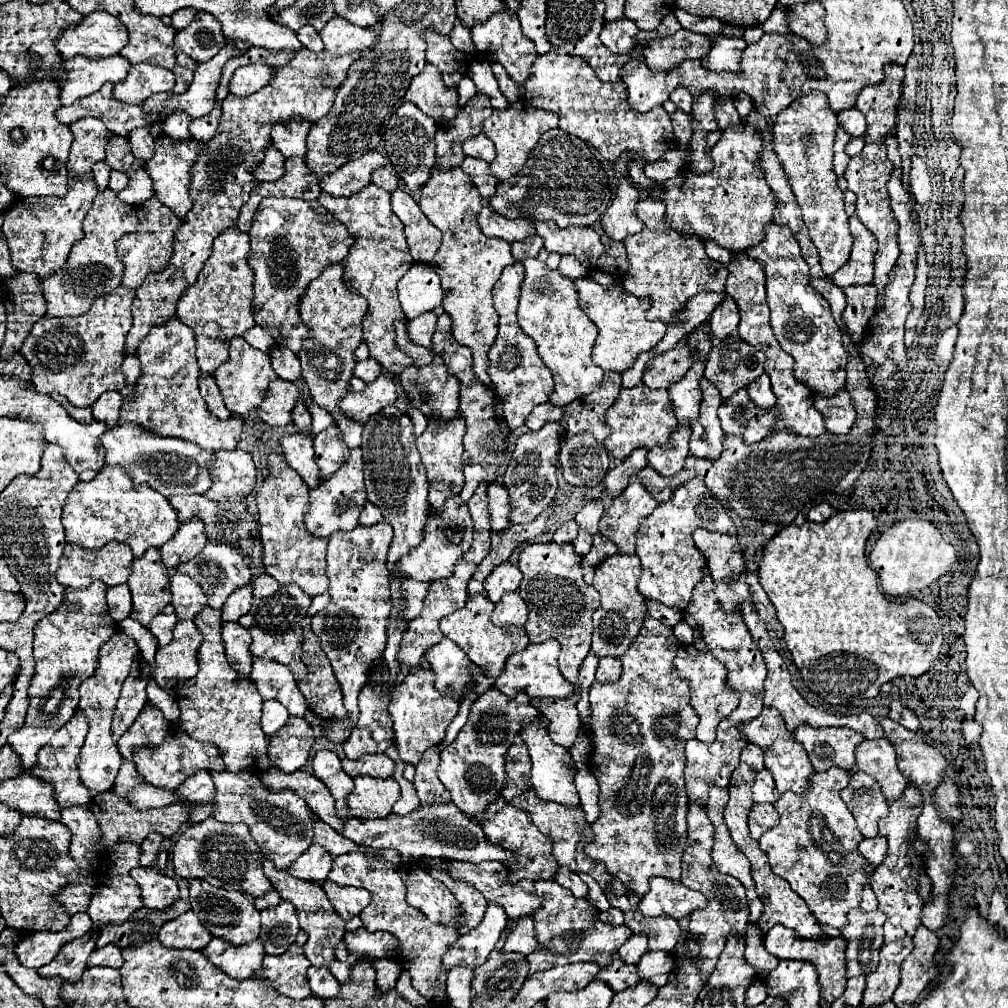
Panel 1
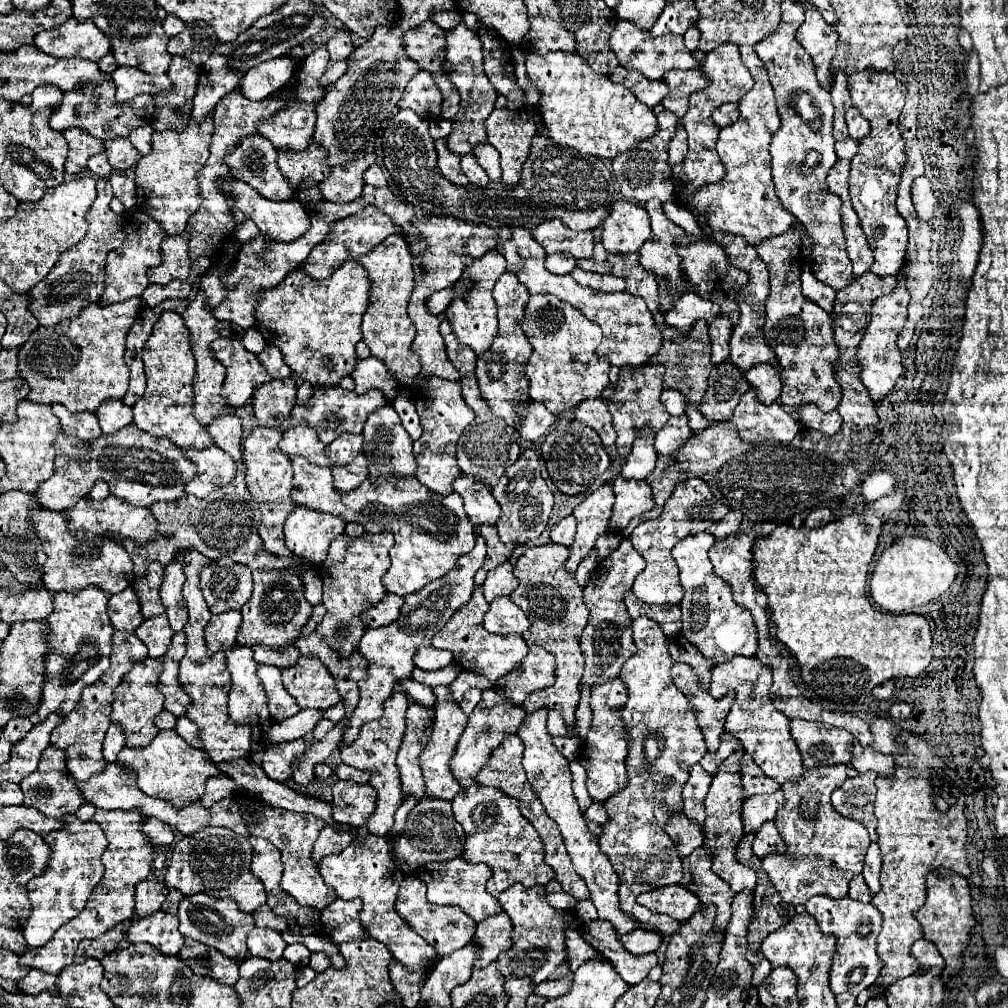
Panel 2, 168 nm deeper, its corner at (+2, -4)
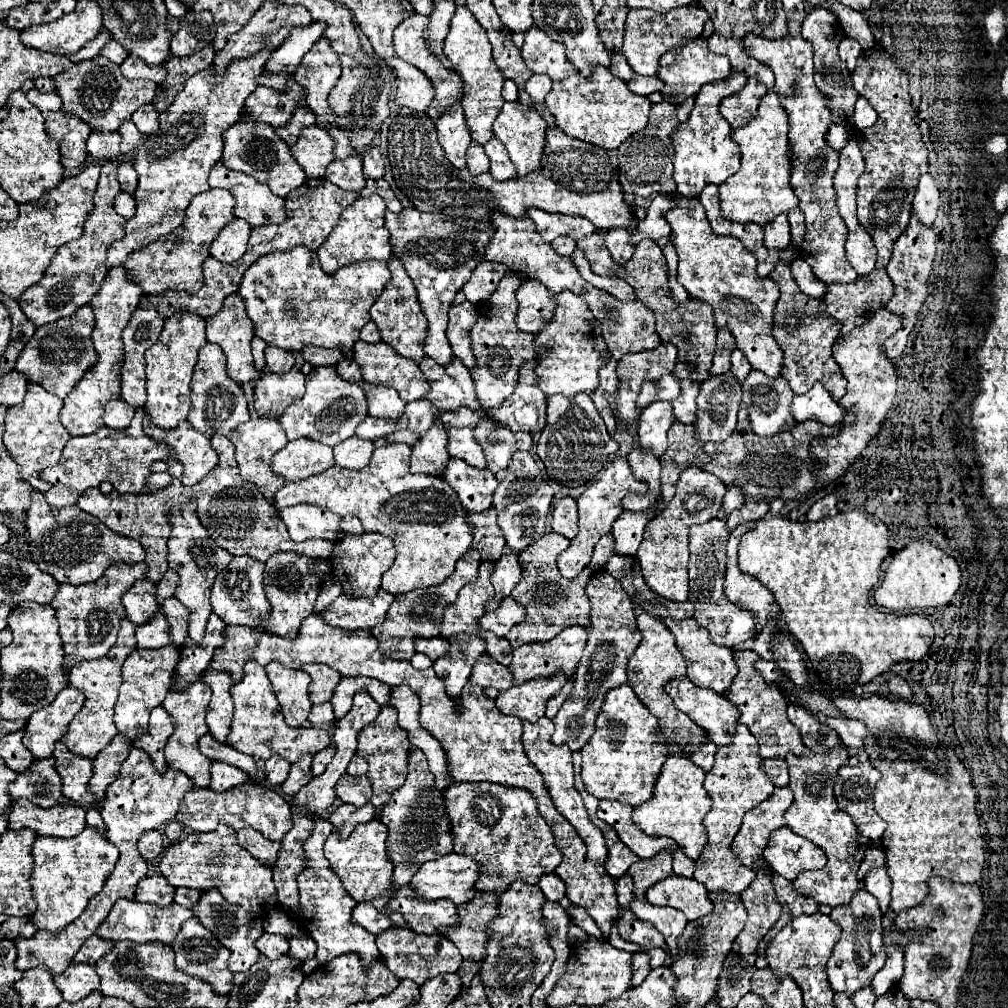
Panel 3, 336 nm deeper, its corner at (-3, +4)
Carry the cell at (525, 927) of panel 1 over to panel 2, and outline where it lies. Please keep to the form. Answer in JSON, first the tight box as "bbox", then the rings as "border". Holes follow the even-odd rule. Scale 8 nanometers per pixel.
{"bbox":[475,912,513,968],"border":[[[505,912],[485,918],[483,922],[477,924],[475,938],[481,944],[481,958],[477,960],[475,968],[489,966],[493,960],[499,958],[499,954],[509,950],[511,930],[513,930],[513,926],[509,922],[509,914],[505,914]]]}

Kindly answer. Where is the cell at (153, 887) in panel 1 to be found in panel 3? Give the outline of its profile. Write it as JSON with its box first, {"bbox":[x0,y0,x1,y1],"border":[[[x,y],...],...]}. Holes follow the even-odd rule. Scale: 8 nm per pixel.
{"bbox":[136,876,176,908],"border":[[[150,876],[150,878],[140,880],[140,884],[136,888],[136,900],[164,908],[174,902],[174,890],[176,888],[170,886],[170,882],[166,882],[166,878]]]}

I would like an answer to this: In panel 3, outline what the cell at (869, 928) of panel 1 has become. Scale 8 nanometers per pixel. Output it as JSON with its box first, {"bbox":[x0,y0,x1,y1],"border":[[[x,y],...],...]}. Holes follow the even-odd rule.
{"bbox":[826,888,886,994],"border":[[[864,888],[858,890],[858,894],[852,898],[850,904],[836,906],[830,914],[834,922],[840,924],[842,936],[838,944],[832,950],[832,956],[826,964],[828,982],[834,992],[842,994],[854,994],[866,986],[870,986],[874,974],[884,966],[886,954],[882,944],[882,912],[878,908],[878,902],[874,896],[870,896]]]}

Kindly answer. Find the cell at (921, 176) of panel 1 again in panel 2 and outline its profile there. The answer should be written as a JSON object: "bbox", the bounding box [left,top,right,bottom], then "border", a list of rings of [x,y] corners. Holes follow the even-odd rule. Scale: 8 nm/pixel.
{"bbox":[911,176,937,222],"border":[[[917,176],[913,180],[913,186],[911,186],[911,192],[913,192],[913,204],[915,204],[915,210],[919,216],[925,218],[925,222],[929,222],[929,218],[933,218],[933,212],[935,212],[935,204],[937,204],[937,198],[933,194],[933,184],[927,176]]]}

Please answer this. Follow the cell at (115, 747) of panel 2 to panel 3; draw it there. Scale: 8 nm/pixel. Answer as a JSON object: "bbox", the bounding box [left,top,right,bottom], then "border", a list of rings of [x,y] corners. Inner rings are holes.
{"bbox":[90,734,130,802],"border":[[[116,734],[116,738],[98,752],[98,758],[94,758],[94,776],[90,778],[90,794],[96,798],[96,802],[102,802],[106,796],[106,788],[114,778],[120,774],[122,762],[126,760],[126,754],[130,752],[130,740],[122,734]]]}

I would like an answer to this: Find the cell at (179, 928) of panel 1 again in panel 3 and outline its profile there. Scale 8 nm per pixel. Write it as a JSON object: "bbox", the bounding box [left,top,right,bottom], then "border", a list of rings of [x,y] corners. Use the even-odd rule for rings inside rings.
{"bbox":[96,900,194,944],"border":[[[120,900],[114,904],[114,908],[110,910],[110,914],[106,916],[106,920],[98,926],[96,936],[106,938],[110,942],[118,942],[118,940],[132,940],[132,942],[164,942],[164,944],[172,944],[182,922],[192,918],[194,910],[180,906],[180,904],[170,904],[166,908],[160,906],[152,906],[152,904],[140,904],[136,900]]]}

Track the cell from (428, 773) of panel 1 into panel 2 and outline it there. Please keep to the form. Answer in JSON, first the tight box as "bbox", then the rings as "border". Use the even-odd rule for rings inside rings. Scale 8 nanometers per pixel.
{"bbox":[421,686,467,800],"border":[[[437,686],[433,688],[437,702],[435,702],[435,724],[433,724],[433,738],[431,742],[425,746],[425,750],[421,752],[421,770],[423,770],[423,778],[425,778],[425,798],[441,798],[441,800],[451,800],[455,798],[455,794],[461,790],[461,786],[457,784],[457,780],[451,776],[449,772],[449,758],[455,752],[457,740],[461,736],[461,732],[467,726],[467,714],[459,708],[459,704],[453,700],[451,692],[445,686]]]}

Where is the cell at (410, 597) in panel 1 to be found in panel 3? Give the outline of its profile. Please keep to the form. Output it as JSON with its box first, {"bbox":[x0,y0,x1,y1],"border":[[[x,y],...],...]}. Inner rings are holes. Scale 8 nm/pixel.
{"bbox":[322,590,394,630],"border":[[[378,590],[378,594],[370,598],[346,598],[344,594],[336,598],[324,612],[322,618],[326,624],[342,630],[358,630],[358,628],[374,628],[386,620],[386,612],[392,604],[394,596],[386,590]]]}

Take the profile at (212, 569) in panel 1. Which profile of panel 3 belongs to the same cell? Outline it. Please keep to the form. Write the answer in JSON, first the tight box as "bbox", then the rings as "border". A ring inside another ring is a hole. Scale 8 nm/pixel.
{"bbox":[212,556,270,628],"border":[[[234,556],[230,566],[222,570],[212,584],[212,608],[226,624],[244,624],[260,628],[270,614],[270,602],[264,594],[264,564],[250,556]]]}

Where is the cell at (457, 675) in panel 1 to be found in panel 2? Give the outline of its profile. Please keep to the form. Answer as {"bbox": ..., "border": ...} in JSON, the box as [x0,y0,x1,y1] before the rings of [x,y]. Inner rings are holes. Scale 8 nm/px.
{"bbox":[415,646,453,670],"border":[[[421,646],[415,654],[415,666],[421,670],[441,670],[453,662],[453,654],[449,650],[439,650],[435,646]]]}

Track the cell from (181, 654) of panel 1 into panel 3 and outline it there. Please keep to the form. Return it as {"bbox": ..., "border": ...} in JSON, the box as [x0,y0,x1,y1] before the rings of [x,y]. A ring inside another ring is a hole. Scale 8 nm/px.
{"bbox":[162,680,212,788],"border":[[[198,680],[198,682],[190,684],[190,688],[186,688],[182,692],[170,690],[164,704],[162,704],[164,710],[174,720],[174,732],[168,738],[166,748],[164,748],[166,762],[168,762],[168,766],[174,766],[174,770],[182,770],[182,774],[190,776],[192,782],[194,782],[194,788],[208,788],[210,786],[210,764],[212,764],[212,760],[206,758],[198,750],[198,740],[208,732],[204,716],[206,716],[206,708],[208,708],[210,698],[212,698],[212,690],[202,680]]]}

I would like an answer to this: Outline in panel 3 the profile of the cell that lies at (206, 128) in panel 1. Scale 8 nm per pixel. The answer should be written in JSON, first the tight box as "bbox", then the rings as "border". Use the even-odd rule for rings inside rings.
{"bbox":[214,2,312,72],"border":[[[266,2],[252,18],[250,22],[236,34],[232,34],[228,38],[228,44],[224,50],[216,52],[214,56],[214,70],[216,72],[224,72],[226,66],[234,60],[234,58],[246,58],[258,50],[276,50],[290,34],[292,28],[296,26],[310,26],[312,24],[312,18],[310,18],[310,12],[304,8],[304,6],[288,6],[284,2]]]}

